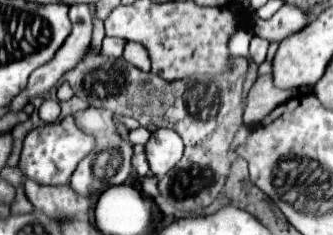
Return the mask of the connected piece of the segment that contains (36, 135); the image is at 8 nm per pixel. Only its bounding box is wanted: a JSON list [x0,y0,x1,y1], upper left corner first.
[18,115,94,185]

